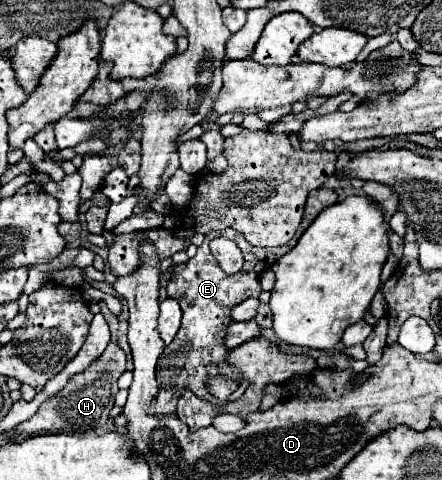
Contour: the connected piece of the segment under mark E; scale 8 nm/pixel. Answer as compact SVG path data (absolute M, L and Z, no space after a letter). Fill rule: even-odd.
M326 187L314 189L308 195L308 203L306 203L306 209L304 209L304 219L302 219L302 223L300 223L300 227L296 231L296 237L288 243L288 247L286 245L284 247L276 247L276 249L254 247L254 245L250 245L246 241L246 237L240 231L236 231L232 227L228 227L224 231L212 231L212 233L206 235L204 243L198 247L198 253L192 259L188 259L186 269L178 271L174 275L172 283L168 283L168 295L172 295L172 299L176 299L180 303L184 317L182 317L182 325L180 325L180 331L176 333L174 341L168 347L164 347L164 351L162 351L160 359L158 359L158 369L156 369L158 395L154 399L154 409L156 409L158 415L172 415L172 413L176 413L176 403L178 403L178 399L182 395L182 389L190 389L200 399L206 399L206 401L218 406L222 406L229 401L233 402L244 393L248 386L248 382L245 380L241 380L240 385L227 401L221 401L216 397L212 397L208 393L208 385L206 385L208 376L240 374L238 370L230 366L229 369L227 366L223 367L224 359L228 355L228 349L224 349L222 337L224 337L224 329L232 323L232 321L228 321L228 313L240 301L244 301L248 297L258 297L260 295L260 291L262 291L260 289L260 281L258 281L260 273L264 269L272 267L276 263L276 259L280 259L284 253L288 253L296 245L300 235L308 229L308 225L316 219L316 215L322 209L326 209L326 207L330 207L334 203L338 203L338 195L332 189L326 189ZM216 237L226 237L226 239L234 241L240 247L240 251L244 255L244 267L242 267L240 273L227 275L220 269L218 261L210 253L210 241L216 239ZM217 368L219 368L220 372L214 374L213 371L217 371Z

